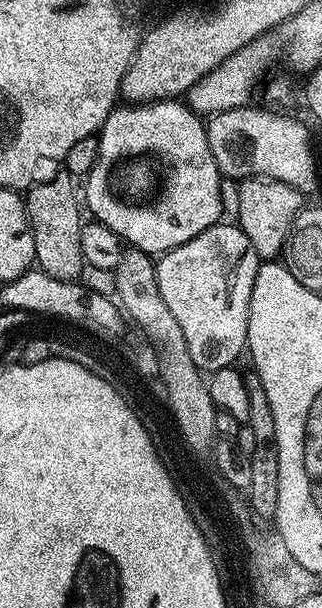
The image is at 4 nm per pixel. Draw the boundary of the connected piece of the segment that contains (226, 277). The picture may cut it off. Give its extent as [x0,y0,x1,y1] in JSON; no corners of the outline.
[154,224,259,370]

